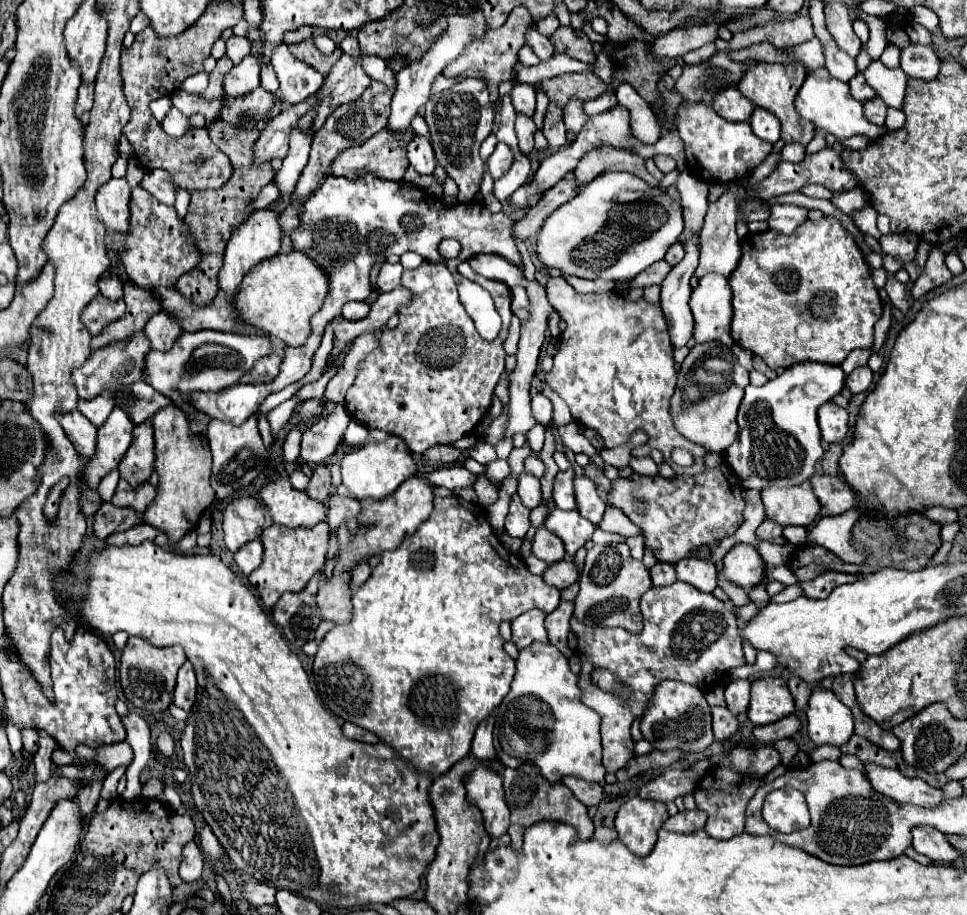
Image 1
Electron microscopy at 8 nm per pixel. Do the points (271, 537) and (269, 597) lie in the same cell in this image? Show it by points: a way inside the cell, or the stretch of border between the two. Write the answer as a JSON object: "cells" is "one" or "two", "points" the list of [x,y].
{"cells":"one","points":[[267,591]]}

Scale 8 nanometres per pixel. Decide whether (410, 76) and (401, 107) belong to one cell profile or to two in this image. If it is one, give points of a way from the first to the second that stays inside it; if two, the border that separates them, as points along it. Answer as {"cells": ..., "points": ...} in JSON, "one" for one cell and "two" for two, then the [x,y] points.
{"cells":"one","points":[[407,90]]}

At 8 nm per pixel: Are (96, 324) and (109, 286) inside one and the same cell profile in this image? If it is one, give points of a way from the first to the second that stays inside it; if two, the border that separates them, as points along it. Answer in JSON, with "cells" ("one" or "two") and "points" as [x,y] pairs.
{"cells":"two","points":[[99,293],[102,296],[105,296],[109,301],[116,301],[120,298],[123,298]]}

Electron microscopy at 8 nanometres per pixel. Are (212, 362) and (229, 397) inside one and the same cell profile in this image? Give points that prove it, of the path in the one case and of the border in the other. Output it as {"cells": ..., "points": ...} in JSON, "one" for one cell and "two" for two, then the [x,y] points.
{"cells":"two","points":[[187,395],[188,392],[193,391],[217,392],[218,390],[223,390],[224,388],[228,388],[228,386],[233,386],[234,384],[239,383]]}

